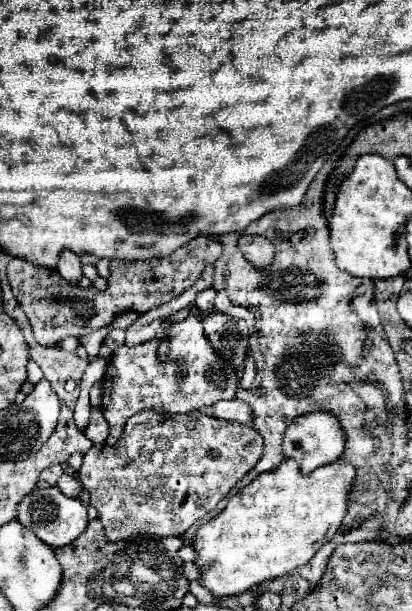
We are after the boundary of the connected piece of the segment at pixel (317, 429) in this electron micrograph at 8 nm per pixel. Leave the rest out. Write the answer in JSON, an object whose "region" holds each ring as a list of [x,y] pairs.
{"region":[[[311,412],[305,416],[297,416],[283,436],[283,454],[285,458],[293,458],[299,464],[303,474],[311,474],[315,468],[335,462],[343,452],[343,430],[333,414],[327,412]]]}

